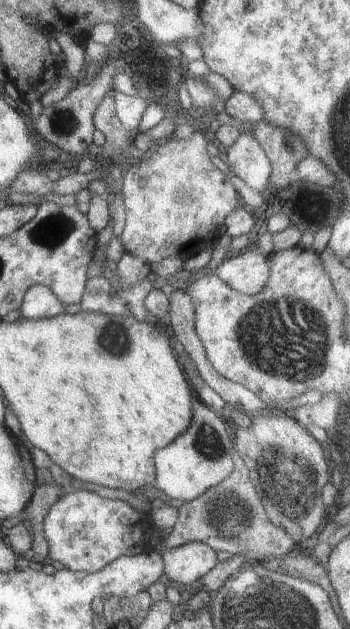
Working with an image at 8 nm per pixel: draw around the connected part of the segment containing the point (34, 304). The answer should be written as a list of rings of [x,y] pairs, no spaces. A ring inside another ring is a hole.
[[[32,285],[24,295],[23,305],[20,307],[23,318],[37,320],[52,318],[65,314],[67,306],[47,286]]]

